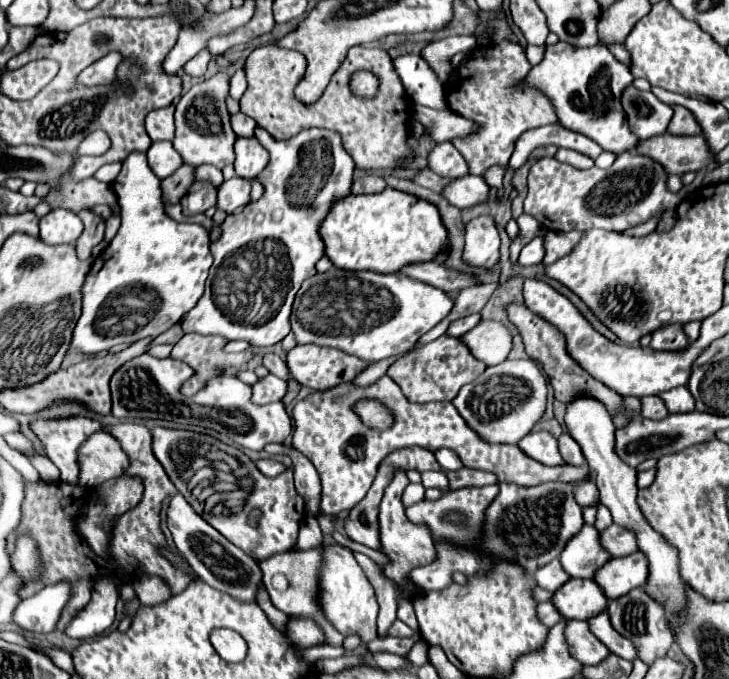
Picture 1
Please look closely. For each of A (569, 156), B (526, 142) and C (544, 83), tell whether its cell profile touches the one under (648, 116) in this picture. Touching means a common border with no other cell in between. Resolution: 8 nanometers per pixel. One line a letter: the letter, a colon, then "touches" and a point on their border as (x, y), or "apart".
A: apart
B: apart
C: touches (626, 113)

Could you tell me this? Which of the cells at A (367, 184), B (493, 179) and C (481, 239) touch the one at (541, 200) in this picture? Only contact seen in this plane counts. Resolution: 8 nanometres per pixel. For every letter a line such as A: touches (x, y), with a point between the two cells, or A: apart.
A: apart
B: apart
C: apart

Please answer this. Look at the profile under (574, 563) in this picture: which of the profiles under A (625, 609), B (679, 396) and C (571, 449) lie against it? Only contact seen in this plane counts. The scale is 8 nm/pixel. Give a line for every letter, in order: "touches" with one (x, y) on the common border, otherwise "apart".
A: apart
B: apart
C: apart

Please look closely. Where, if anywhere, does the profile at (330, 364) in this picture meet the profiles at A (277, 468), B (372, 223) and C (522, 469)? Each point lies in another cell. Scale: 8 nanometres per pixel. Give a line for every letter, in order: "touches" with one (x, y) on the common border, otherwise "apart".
A: apart
B: apart
C: touches (329, 388)

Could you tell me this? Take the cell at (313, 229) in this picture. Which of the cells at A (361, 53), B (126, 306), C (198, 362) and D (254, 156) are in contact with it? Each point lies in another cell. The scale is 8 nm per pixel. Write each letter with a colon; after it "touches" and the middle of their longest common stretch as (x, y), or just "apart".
A: touches (308, 129)
B: touches (204, 285)
C: touches (207, 334)
D: touches (267, 153)

